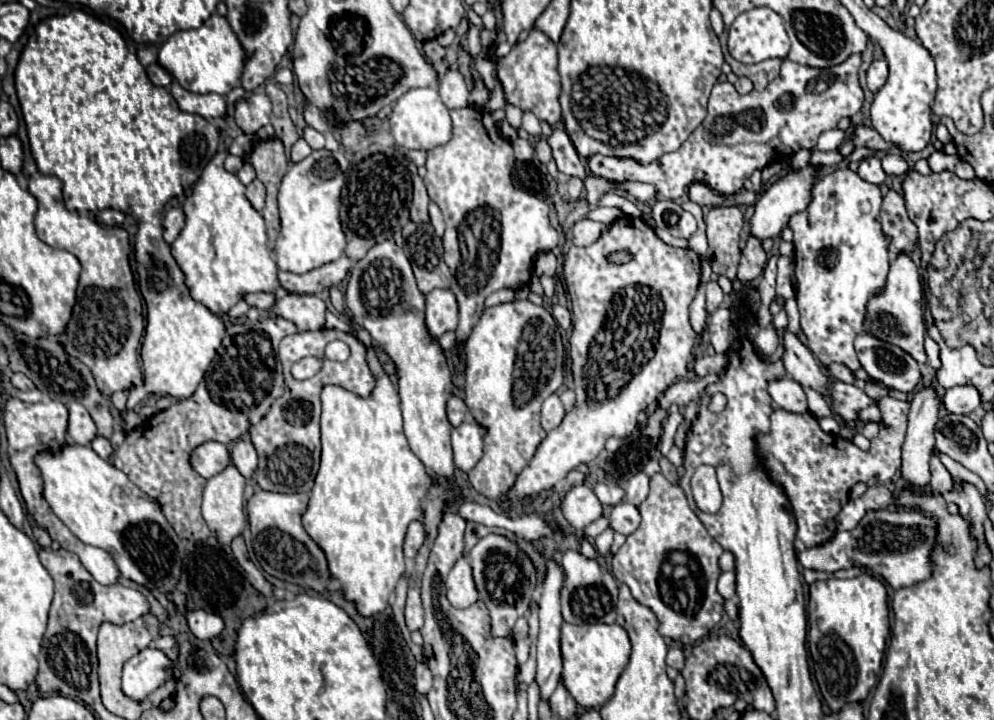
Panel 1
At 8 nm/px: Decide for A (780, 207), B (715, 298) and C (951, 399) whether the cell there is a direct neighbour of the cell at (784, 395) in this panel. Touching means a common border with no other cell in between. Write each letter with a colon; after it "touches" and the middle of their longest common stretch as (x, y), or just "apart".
A: apart
B: apart
C: apart

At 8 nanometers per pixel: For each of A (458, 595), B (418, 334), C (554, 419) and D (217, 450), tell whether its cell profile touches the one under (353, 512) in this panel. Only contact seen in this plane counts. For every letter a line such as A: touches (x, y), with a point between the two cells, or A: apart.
A: apart
B: touches (405, 435)
C: apart
D: apart

